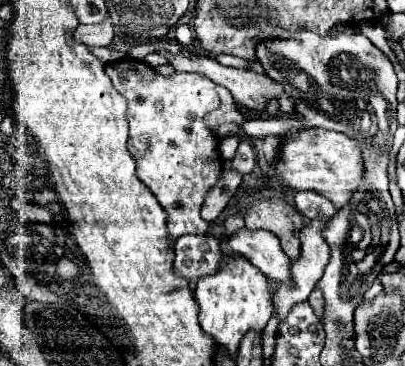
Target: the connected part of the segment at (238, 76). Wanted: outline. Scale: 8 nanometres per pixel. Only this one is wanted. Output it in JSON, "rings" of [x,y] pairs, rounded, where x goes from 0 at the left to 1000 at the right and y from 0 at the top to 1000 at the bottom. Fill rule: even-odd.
{"rings":[[[435,145],[415,161],[435,194],[459,194],[459,199],[489,199],[499,210],[514,210],[519,221],[528,221],[533,232],[548,232],[558,238],[573,265],[583,270],[583,281],[593,287],[607,287],[627,303],[647,303],[647,281],[657,276],[657,260],[686,260],[686,270],[696,270],[696,292],[706,292],[706,303],[726,303],[721,298],[721,270],[701,260],[701,249],[686,238],[686,227],[677,227],[662,205],[637,205],[617,189],[578,189],[578,183],[553,183],[543,178],[533,161],[523,156],[504,156],[504,150],[474,150],[474,156],[454,156],[449,145]]]}

